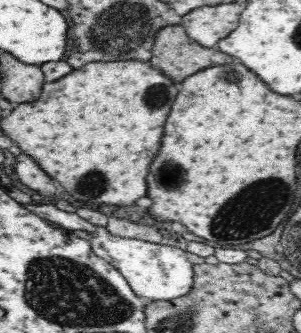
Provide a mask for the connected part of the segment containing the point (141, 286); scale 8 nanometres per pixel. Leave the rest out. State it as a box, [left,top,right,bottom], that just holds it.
[21,203,193,302]

